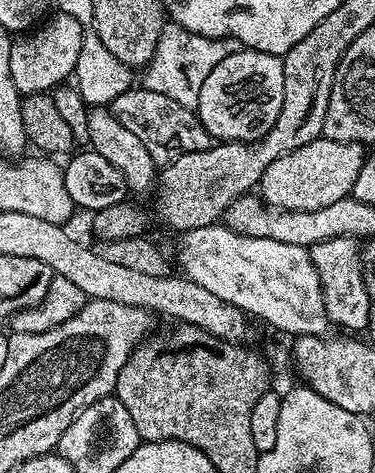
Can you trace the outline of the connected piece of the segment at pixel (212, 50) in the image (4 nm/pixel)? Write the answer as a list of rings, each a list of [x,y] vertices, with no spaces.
[[[167,22],[160,33],[159,44],[156,45],[155,56],[144,67],[142,87],[159,95],[168,96],[188,110],[198,106],[199,93],[203,83],[210,76],[212,69],[220,60],[244,50],[241,40],[234,37],[213,38],[199,36],[198,33],[187,31],[181,25]]]

